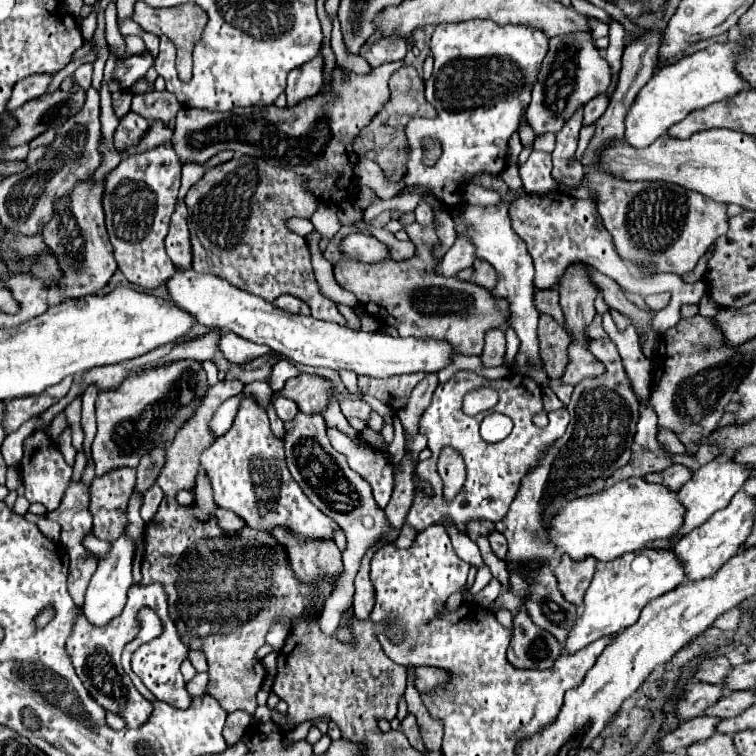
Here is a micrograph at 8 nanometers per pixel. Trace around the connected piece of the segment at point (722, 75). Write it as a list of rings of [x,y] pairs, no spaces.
[[[734,42],[712,44],[706,50],[682,58],[678,64],[658,70],[650,78],[650,82],[638,92],[634,104],[630,106],[630,112],[626,114],[624,140],[632,148],[646,148],[692,110],[706,108],[718,100],[732,98],[734,94],[744,90],[746,84],[742,82],[742,76],[734,70],[736,52],[738,46]]]

